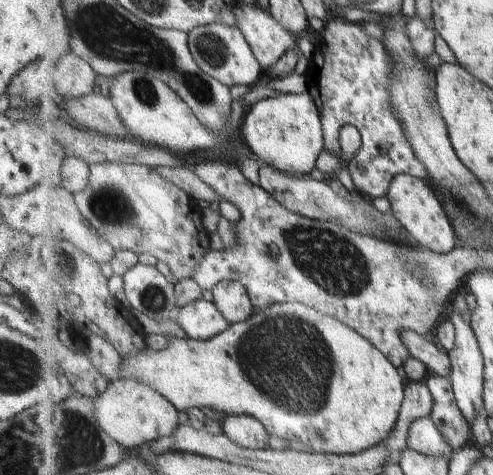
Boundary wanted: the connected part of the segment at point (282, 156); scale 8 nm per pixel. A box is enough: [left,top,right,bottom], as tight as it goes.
[242,93,325,176]

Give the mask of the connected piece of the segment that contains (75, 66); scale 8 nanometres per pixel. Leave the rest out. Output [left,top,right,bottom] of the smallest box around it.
[58,52,99,100]

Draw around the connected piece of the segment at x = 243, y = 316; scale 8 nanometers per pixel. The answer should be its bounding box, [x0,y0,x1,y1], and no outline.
[212,280,255,326]

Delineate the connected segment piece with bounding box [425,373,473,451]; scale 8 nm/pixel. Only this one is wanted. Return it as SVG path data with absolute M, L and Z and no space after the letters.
M429 373L425 380L434 396L431 420L439 427L439 432L451 444L454 451L472 442L472 425L465 418L459 406L452 380L441 374Z

